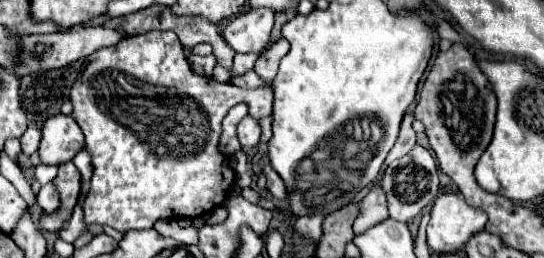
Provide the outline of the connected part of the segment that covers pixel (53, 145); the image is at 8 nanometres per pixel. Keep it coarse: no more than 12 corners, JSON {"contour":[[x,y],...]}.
{"contour":[[73,116],[41,128],[43,164],[69,162],[85,144]]}

